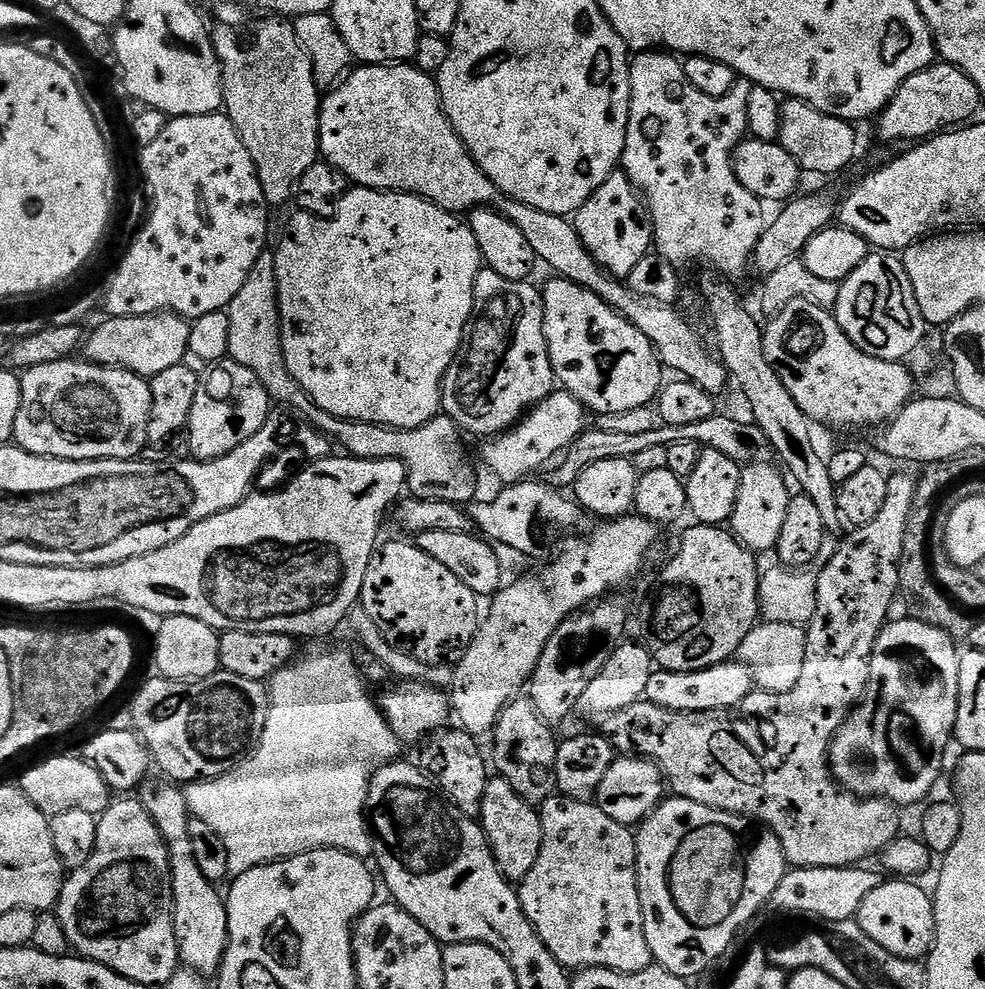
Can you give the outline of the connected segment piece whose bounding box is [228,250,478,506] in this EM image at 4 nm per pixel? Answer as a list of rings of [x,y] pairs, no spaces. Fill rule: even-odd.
[[[266,250],[254,262],[254,270],[242,282],[242,290],[232,299],[230,311],[230,350],[228,356],[234,362],[246,366],[262,382],[262,386],[268,392],[273,401],[276,400],[285,409],[293,408],[296,412],[308,416],[307,423],[318,432],[323,432],[329,441],[341,444],[343,451],[349,456],[356,457],[357,460],[401,460],[404,469],[408,471],[407,491],[417,500],[437,500],[438,502],[450,502],[461,506],[468,506],[477,499],[476,493],[476,468],[472,465],[472,460],[468,457],[468,452],[464,449],[465,437],[462,430],[446,414],[441,414],[417,428],[387,428],[384,424],[363,424],[361,420],[337,420],[326,410],[322,410],[298,386],[294,374],[286,366],[286,358],[282,350],[282,338],[280,337],[280,299],[276,289],[276,257],[271,251]]]

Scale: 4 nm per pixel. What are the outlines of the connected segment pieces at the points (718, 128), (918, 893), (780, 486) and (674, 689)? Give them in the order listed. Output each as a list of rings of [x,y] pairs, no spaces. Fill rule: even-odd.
[[[667,51],[641,52],[633,55],[630,63],[632,101],[622,171],[631,178],[648,205],[655,251],[680,270],[687,264],[700,264],[705,260],[712,267],[709,269],[719,275],[737,278],[749,271],[752,255],[766,227],[765,205],[738,182],[732,169],[732,153],[749,135],[746,102],[753,85],[740,78],[730,94],[710,98],[710,94],[702,94],[702,90],[686,78],[683,63]]]
[[[904,878],[885,879],[866,894],[854,919],[867,936],[882,946],[882,950],[890,950],[890,954],[898,958],[923,961],[936,941],[936,909],[933,897],[929,893],[927,896],[916,884],[919,883]]]
[[[757,462],[747,465],[741,471],[738,502],[734,506],[734,514],[730,521],[730,531],[756,554],[771,553],[775,549],[778,534],[782,534],[782,522],[786,522],[790,484],[785,473],[775,463],[773,464]]]
[[[729,662],[715,664],[706,670],[693,672],[666,672],[653,670],[646,685],[644,700],[654,706],[679,712],[722,712],[735,710],[754,691],[752,672],[745,664]]]

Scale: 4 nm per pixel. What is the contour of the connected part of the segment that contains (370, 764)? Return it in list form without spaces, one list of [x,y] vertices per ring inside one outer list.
[[[347,650],[338,651],[341,652],[328,652],[325,656],[308,656],[305,660],[297,659],[286,665],[282,671],[275,672],[268,688],[266,730],[262,730],[259,744],[252,749],[247,758],[241,760],[226,774],[215,776],[213,780],[196,780],[183,789],[182,800],[187,811],[189,808],[189,813],[192,816],[202,818],[202,822],[207,822],[221,836],[222,842],[226,842],[226,855],[230,858],[230,873],[233,877],[242,875],[246,870],[254,870],[263,864],[272,864],[276,860],[285,860],[290,856],[302,854],[304,851],[313,851],[315,848],[337,848],[361,858],[373,855],[374,837],[366,819],[368,787],[372,781],[372,775],[383,764],[390,764],[394,760],[401,759],[402,742],[396,737],[394,730],[380,713],[379,703],[374,699],[374,696],[368,693],[370,691],[369,685],[365,683],[358,669],[355,668],[350,652]]]

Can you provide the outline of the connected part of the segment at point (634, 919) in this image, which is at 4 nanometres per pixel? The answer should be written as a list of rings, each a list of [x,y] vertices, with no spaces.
[[[551,796],[539,805],[542,822],[542,846],[530,874],[519,881],[518,891],[526,918],[546,942],[550,954],[563,968],[609,968],[615,972],[637,972],[653,967],[652,951],[646,942],[642,902],[636,881],[636,838],[627,824],[619,824],[599,804]]]

